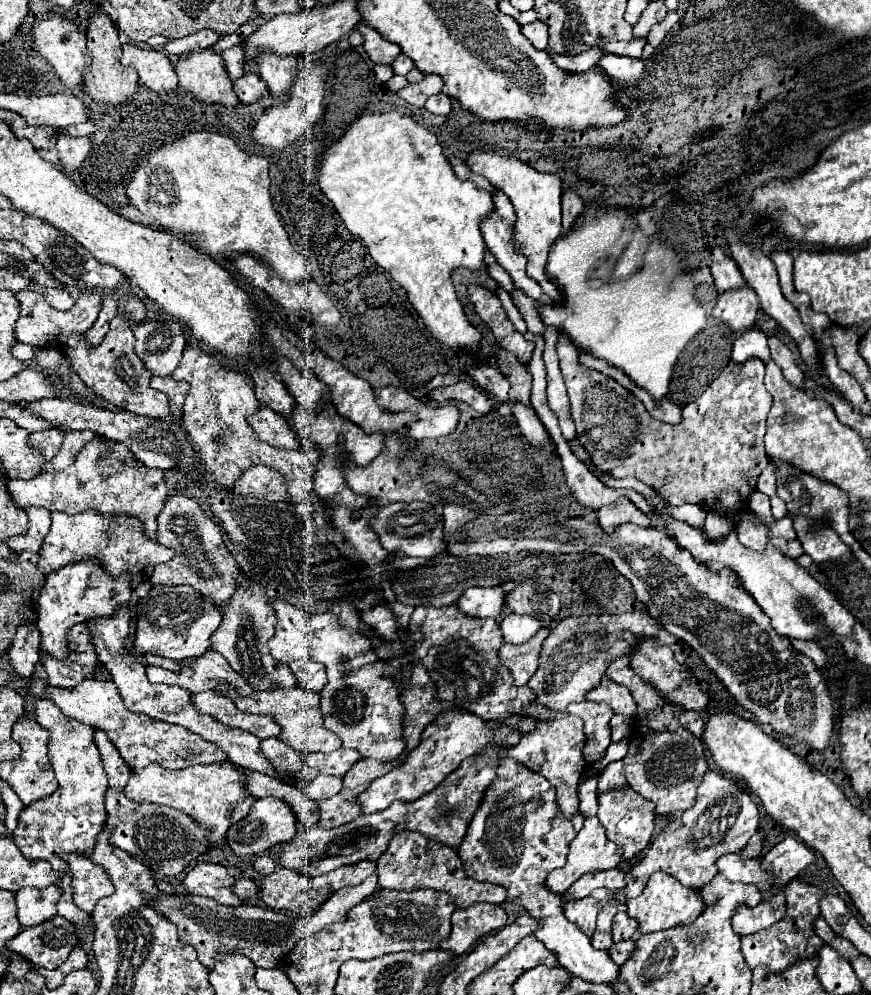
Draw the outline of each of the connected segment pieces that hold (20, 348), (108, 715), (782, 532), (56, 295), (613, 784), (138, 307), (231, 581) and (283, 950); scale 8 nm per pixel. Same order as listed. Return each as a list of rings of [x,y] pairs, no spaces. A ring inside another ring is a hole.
[[[18,342],[16,346],[14,346],[14,354],[16,354],[16,358],[20,358],[20,360],[32,360],[34,356],[36,356],[36,346],[30,346],[30,344],[22,344],[22,342]]]
[[[32,680],[30,692],[38,698],[52,700],[68,718],[80,720],[84,724],[90,724],[92,728],[104,730],[108,738],[112,740],[112,744],[118,748],[124,762],[132,770],[144,768],[150,762],[156,762],[166,770],[182,770],[182,768],[196,766],[196,764],[220,764],[228,760],[226,752],[220,750],[220,746],[200,738],[198,734],[186,728],[180,728],[176,724],[168,724],[162,720],[152,720],[146,714],[136,714],[136,712],[126,710],[114,682],[84,680],[76,688],[64,690],[64,688],[44,684],[42,680]]]
[[[782,518],[782,520],[774,520],[770,526],[768,526],[768,534],[772,536],[784,536],[784,538],[796,538],[794,534],[794,526],[792,526],[792,520],[790,518]]]
[[[32,284],[30,290],[42,294],[42,296],[46,298],[46,302],[48,302],[52,308],[56,308],[56,310],[70,310],[70,308],[72,308],[72,302],[74,302],[74,300],[72,300],[72,296],[70,296],[64,288],[62,288],[62,290],[44,290],[42,286]]]
[[[612,762],[608,764],[602,774],[600,774],[600,780],[598,780],[598,792],[602,794],[604,790],[616,790],[616,788],[624,788],[628,786],[626,784],[626,778],[624,778],[624,764],[622,762]]]
[[[130,294],[130,298],[128,298],[124,310],[130,314],[130,320],[132,320],[132,322],[142,322],[142,320],[146,320],[146,308],[144,308],[144,304],[142,304],[138,298],[134,298],[132,294]]]
[[[166,496],[164,510],[158,514],[158,532],[156,540],[174,550],[174,558],[166,564],[158,564],[150,576],[152,586],[176,586],[190,584],[200,590],[200,594],[212,598],[220,608],[234,590],[236,582],[246,582],[246,574],[242,574],[236,558],[224,544],[222,530],[206,516],[206,512],[198,506],[194,498],[188,496]]]
[[[372,874],[354,888],[336,890],[336,894],[332,894],[332,898],[328,898],[328,902],[324,902],[324,906],[320,906],[320,910],[314,916],[300,918],[300,920],[294,920],[292,916],[284,916],[280,912],[274,912],[256,904],[224,906],[212,898],[186,896],[186,894],[170,896],[170,894],[158,892],[154,898],[148,900],[148,904],[166,920],[176,924],[180,940],[196,948],[196,954],[206,968],[214,966],[214,956],[218,952],[240,952],[260,968],[276,968],[276,962],[294,948],[296,940],[306,938],[308,934],[314,934],[316,930],[322,930],[330,922],[344,920],[346,910],[350,910],[352,906],[356,906],[358,902],[362,902],[366,896],[370,896],[376,890],[376,880],[378,876]]]

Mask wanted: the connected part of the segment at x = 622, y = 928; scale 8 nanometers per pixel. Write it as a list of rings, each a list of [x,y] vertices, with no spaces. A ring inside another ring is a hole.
[[[618,912],[614,916],[614,924],[612,924],[612,936],[614,936],[614,942],[620,942],[620,940],[632,940],[634,934],[638,930],[638,922],[634,918],[630,918],[626,912]]]

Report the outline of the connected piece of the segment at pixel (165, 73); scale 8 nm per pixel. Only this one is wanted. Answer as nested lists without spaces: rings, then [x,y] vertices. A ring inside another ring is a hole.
[[[128,42],[122,46],[122,62],[128,62],[128,66],[138,72],[140,82],[146,88],[156,92],[170,92],[178,86],[178,76],[164,52]]]

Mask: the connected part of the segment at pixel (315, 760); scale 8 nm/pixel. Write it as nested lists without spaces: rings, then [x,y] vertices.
[[[340,748],[340,750],[330,752],[330,754],[324,754],[324,752],[306,754],[306,760],[308,760],[308,766],[320,768],[322,774],[344,776],[356,762],[362,760],[362,756],[354,748]]]

